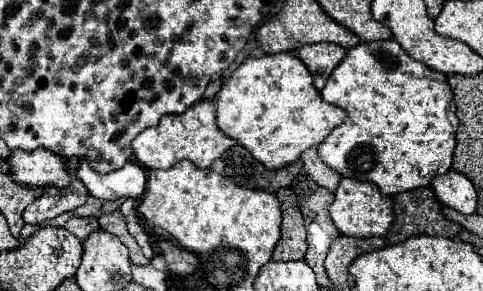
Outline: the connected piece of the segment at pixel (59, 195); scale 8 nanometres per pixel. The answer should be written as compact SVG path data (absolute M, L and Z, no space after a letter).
M73 179L67 189L49 187L39 199L35 199L23 211L23 221L29 225L39 225L45 219L53 219L61 213L81 207L87 201L87 197L89 197L89 191L87 187L83 187L83 183L79 183L79 179Z

